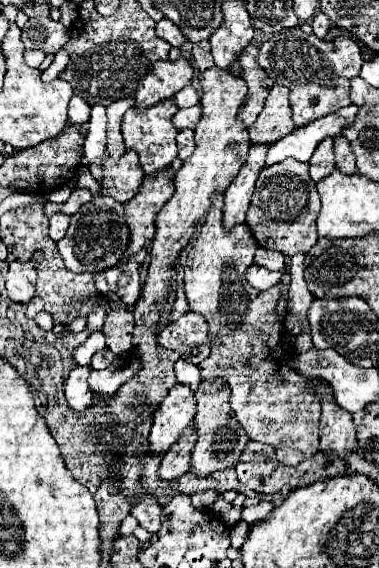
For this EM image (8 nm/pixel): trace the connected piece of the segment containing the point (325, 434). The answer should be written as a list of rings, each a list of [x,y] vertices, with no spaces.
[[[315,385],[315,393],[323,395],[323,415],[319,421],[319,441],[321,453],[333,457],[347,457],[349,453],[357,451],[357,437],[353,415],[341,411],[339,405],[329,395],[329,387]]]

